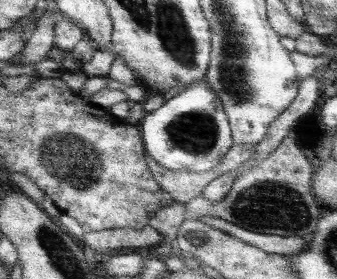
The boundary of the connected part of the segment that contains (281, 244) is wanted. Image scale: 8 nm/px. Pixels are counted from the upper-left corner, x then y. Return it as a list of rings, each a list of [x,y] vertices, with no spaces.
[[[204,215],[204,217],[196,219],[196,221],[202,221],[208,227],[218,229],[218,231],[222,231],[226,235],[232,235],[232,237],[240,239],[242,243],[248,243],[248,245],[264,251],[264,253],[270,253],[270,255],[282,255],[282,257],[284,255],[296,255],[306,247],[306,241],[300,239],[300,237],[284,237],[284,235],[278,237],[278,235],[250,233],[250,231],[240,229],[240,227],[236,227],[236,225],[232,225],[232,223],[224,221],[224,219],[218,219],[214,215]]]

